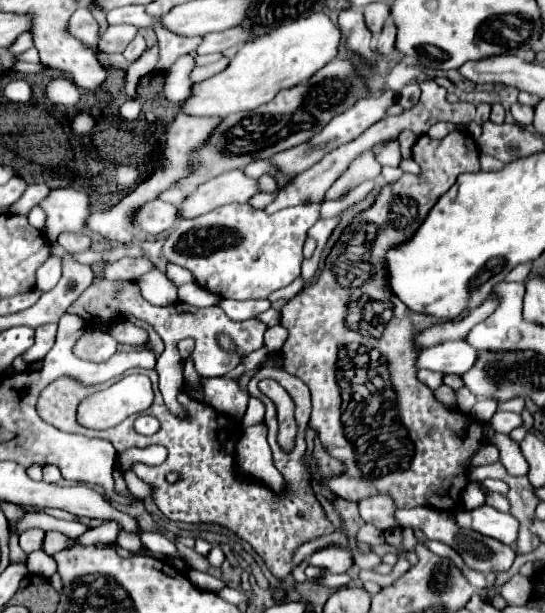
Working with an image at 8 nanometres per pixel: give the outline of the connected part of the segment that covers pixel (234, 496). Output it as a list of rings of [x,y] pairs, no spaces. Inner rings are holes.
[[[269,359],[249,381],[249,395],[251,397],[259,397],[263,399],[263,403],[267,405],[267,427],[273,427],[273,459],[275,459],[275,467],[281,471],[283,479],[285,479],[285,489],[283,491],[273,491],[271,487],[259,483],[259,481],[251,481],[243,475],[237,473],[235,467],[235,443],[241,437],[242,431],[233,429],[231,420],[227,415],[217,415],[217,411],[201,401],[189,399],[185,393],[179,395],[181,405],[187,409],[187,413],[191,415],[191,419],[177,419],[175,415],[169,413],[169,409],[165,407],[161,393],[158,387],[158,375],[155,369],[147,370],[154,391],[153,405],[145,411],[149,415],[155,415],[161,421],[161,431],[145,437],[139,435],[134,430],[133,424],[138,414],[131,415],[121,425],[113,427],[113,429],[105,429],[105,431],[93,431],[93,429],[83,429],[77,422],[77,407],[87,395],[94,391],[100,391],[110,387],[114,381],[109,380],[100,385],[91,387],[83,387],[79,383],[75,383],[73,379],[61,377],[57,381],[53,381],[43,393],[41,393],[36,409],[39,416],[47,423],[55,425],[61,431],[71,431],[71,433],[81,433],[87,437],[101,437],[101,439],[109,440],[119,453],[123,453],[125,449],[131,447],[147,447],[153,443],[161,443],[169,449],[169,457],[163,465],[157,467],[149,467],[143,463],[135,463],[131,465],[131,471],[145,481],[147,485],[151,485],[151,499],[155,501],[155,505],[159,507],[159,511],[171,519],[171,521],[181,521],[181,523],[191,523],[191,525],[199,525],[199,523],[215,523],[221,525],[229,531],[233,531],[239,539],[247,541],[265,561],[265,565],[269,567],[269,571],[277,577],[277,579],[285,579],[291,575],[293,565],[293,553],[295,549],[311,539],[317,539],[321,535],[333,533],[335,527],[333,523],[327,519],[321,503],[317,501],[313,487],[311,487],[311,473],[303,461],[305,451],[307,451],[307,443],[305,443],[305,431],[307,431],[307,423],[309,423],[309,415],[311,415],[311,399],[309,399],[309,389],[307,385],[297,379],[295,375],[289,375],[287,371],[283,371],[281,367],[275,365],[273,359]],[[261,379],[275,379],[295,401],[295,421],[297,421],[297,445],[291,453],[283,453],[279,443],[277,443],[277,409],[275,405],[259,391],[257,383]],[[169,471],[177,471],[181,473],[181,479],[171,485],[165,481],[165,475]]]

